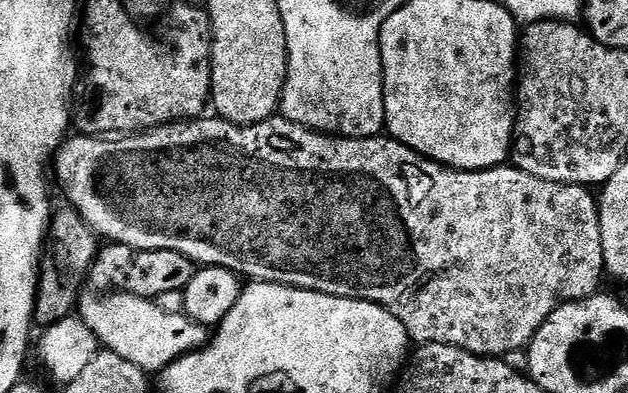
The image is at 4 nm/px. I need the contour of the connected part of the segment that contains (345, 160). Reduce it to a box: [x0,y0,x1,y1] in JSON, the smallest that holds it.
[52,116,606,356]

